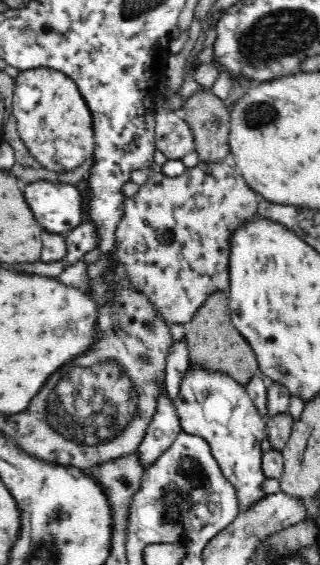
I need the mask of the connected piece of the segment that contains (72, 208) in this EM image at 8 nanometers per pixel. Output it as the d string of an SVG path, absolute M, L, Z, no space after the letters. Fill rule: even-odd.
M46 179L37 180L29 186L25 186L25 198L39 225L49 233L65 236L72 228L83 222L81 214L85 210L85 202L83 202L81 191L73 184L60 181L51 182Z

